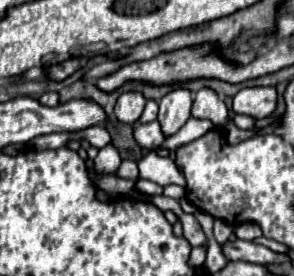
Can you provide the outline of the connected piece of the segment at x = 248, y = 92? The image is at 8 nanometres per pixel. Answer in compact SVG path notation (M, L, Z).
M248 86L242 88L232 102L236 114L248 114L252 118L266 118L274 114L278 104L278 92L274 86Z

